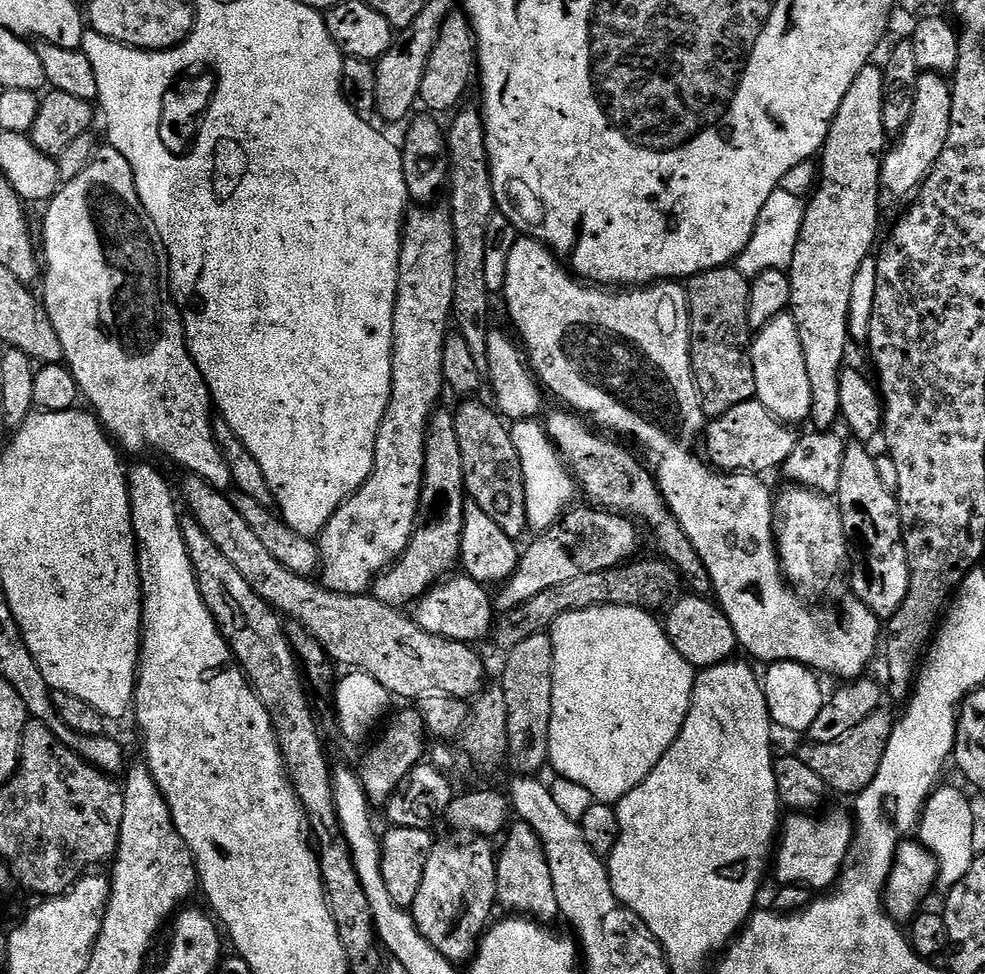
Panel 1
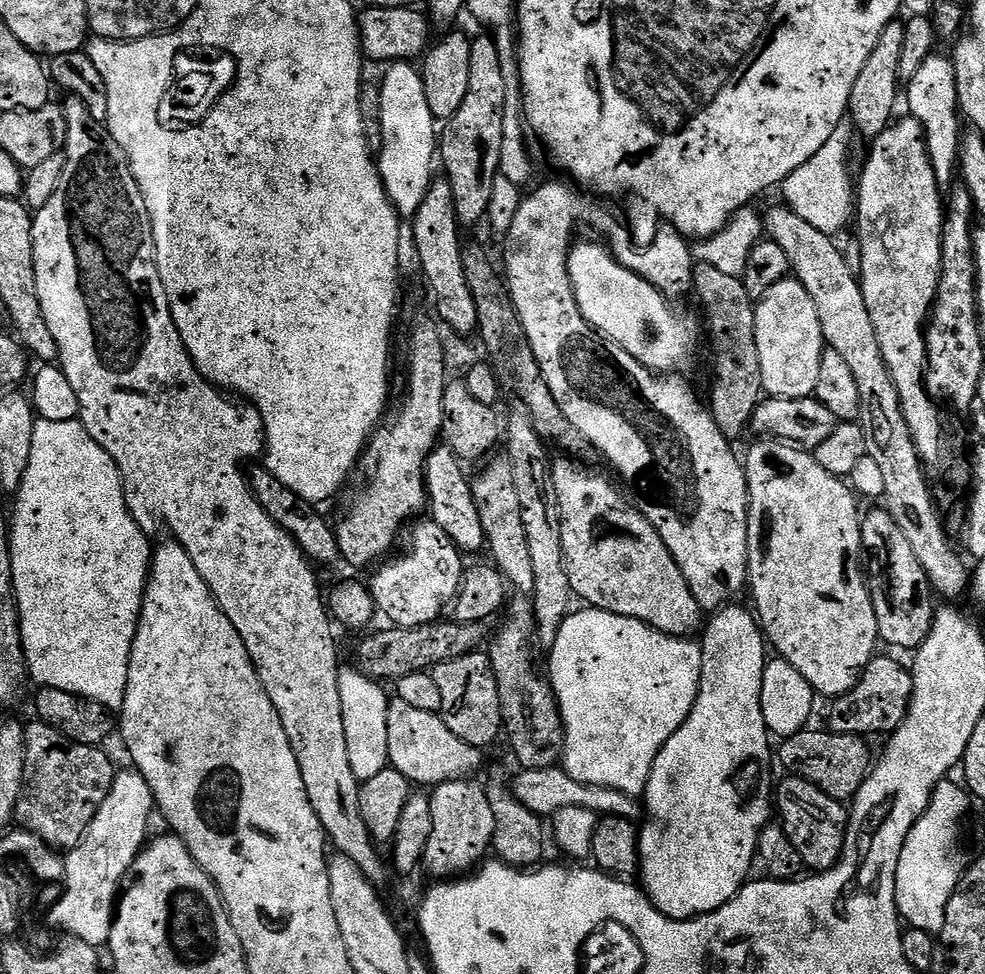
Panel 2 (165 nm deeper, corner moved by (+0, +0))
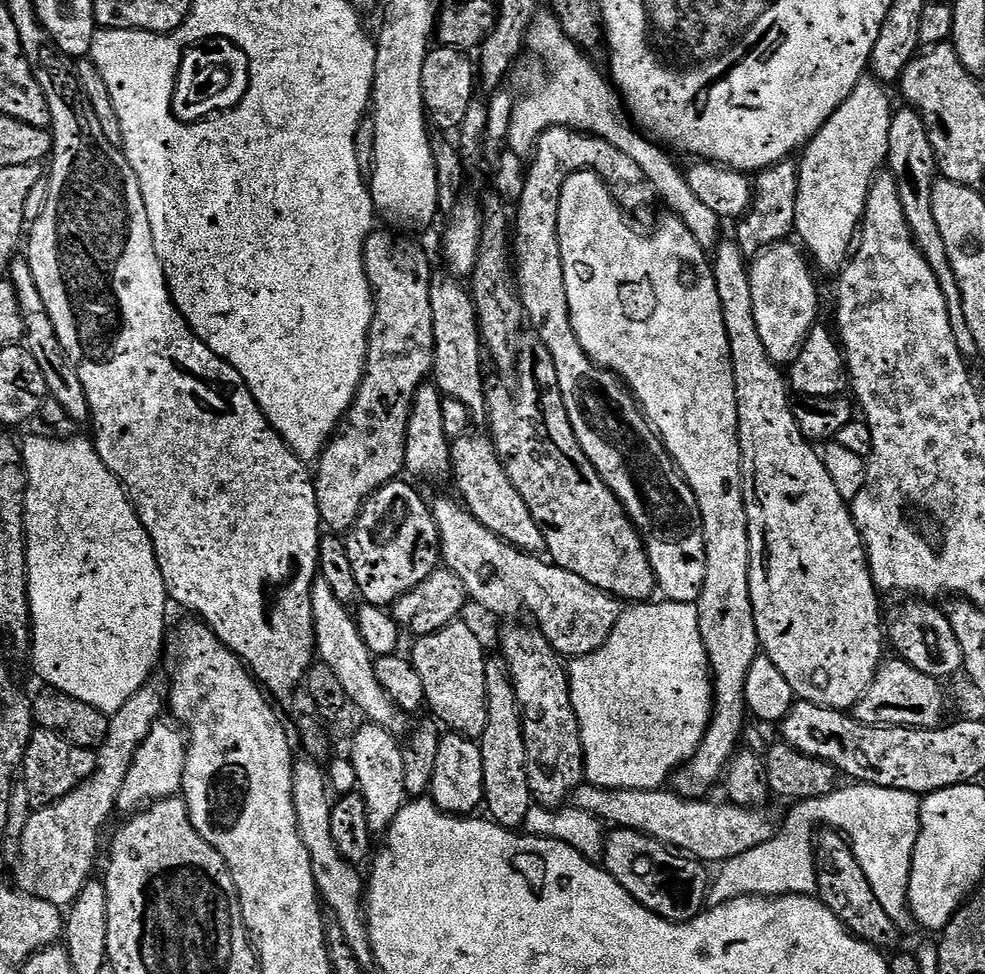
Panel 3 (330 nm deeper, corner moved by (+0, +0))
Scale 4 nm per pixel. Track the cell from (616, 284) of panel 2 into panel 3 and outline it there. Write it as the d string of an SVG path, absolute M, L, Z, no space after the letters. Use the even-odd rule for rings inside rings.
M575 172L564 179L558 202L558 242L568 320L582 350L593 364L616 373L627 385L641 412L655 428L656 435L676 463L676 469L684 475L690 490L694 490L694 498L698 502L706 542L706 582L695 606L708 666L712 670L714 703L712 721L708 723L706 734L692 759L675 773L674 788L685 798L704 798L715 784L717 787L728 761L741 747L740 735L744 732L746 717L746 674L750 674L750 666L761 655L762 649L750 602L750 538L740 465L738 398L734 390L730 342L726 338L726 322L722 318L722 302L718 302L718 286L714 286L709 253L677 216L668 214L665 217L649 236L643 236L624 221L624 209L601 177L594 172Z

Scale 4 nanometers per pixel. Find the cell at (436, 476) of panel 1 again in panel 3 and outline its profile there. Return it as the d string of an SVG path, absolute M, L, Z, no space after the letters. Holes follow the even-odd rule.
M373 230L364 242L364 269L372 287L372 321L368 331L368 353L364 376L356 389L356 397L348 413L332 434L314 464L316 501L321 525L329 533L347 533L356 524L364 503L379 488L397 479L405 471L404 459L408 445L408 419L414 394L431 377L434 366L434 314L430 310L430 290L434 269L419 244L419 239L396 230Z

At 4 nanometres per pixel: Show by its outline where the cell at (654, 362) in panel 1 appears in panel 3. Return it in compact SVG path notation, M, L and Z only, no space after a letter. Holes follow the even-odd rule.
M551 128L543 132L540 141L536 143L536 151L530 157L524 177L524 189L514 208L514 256L518 261L514 279L520 304L524 308L527 323L536 331L535 339L541 340L554 358L554 370L558 370L558 386L562 390L562 402L566 402L566 414L570 418L570 426L574 426L574 434L586 458L590 458L602 482L606 482L606 486L610 486L610 490L622 502L632 524L644 539L650 566L656 575L659 595L665 601L695 604L700 599L702 586L706 582L706 542L694 490L690 490L684 475L676 469L676 463L672 461L660 437L656 435L655 428L648 423L641 412L635 396L625 387L616 373L592 363L592 359L582 350L572 324L568 320L566 286L558 242L558 202L564 179L575 172L596 173L603 179L625 213L632 215L633 212L640 220L650 219L652 207L658 204L654 186L648 181L646 174L642 174L642 166L638 166L638 162L622 154L618 146L610 146L610 142L602 138L589 136L586 132L575 132L569 128Z

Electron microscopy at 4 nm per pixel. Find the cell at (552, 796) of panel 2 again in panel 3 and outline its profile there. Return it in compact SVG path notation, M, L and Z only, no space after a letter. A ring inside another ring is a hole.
M585 782L577 786L570 800L578 810L584 810L587 814L596 816L605 825L641 832L643 836L649 836L659 844L664 844L667 848L689 858L695 858L708 866L719 865L738 854L746 854L746 850L754 850L754 846L762 846L762 842L771 840L778 831L777 821L775 824L767 816L767 811L759 808L740 808L731 802L707 804L709 802L707 799L685 798L672 790L658 788L654 790L610 790Z

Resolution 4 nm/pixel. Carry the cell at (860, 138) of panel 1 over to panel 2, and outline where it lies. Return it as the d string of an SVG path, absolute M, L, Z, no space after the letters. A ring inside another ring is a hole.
M899 19L890 21L878 38L878 46L866 58L866 66L862 66L862 74L858 74L858 82L854 82L854 90L850 90L848 116L857 133L865 136L868 142L881 136L893 123L892 111L896 108L896 99L902 96L902 81L898 74L898 65L902 62L902 38L904 25Z

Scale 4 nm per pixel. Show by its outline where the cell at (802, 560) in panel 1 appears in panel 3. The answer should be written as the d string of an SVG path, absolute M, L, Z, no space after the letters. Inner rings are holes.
M732 238L721 239L710 259L714 286L718 286L718 302L722 302L738 398L740 465L750 538L748 581L760 646L763 655L778 666L782 678L790 682L790 690L797 701L823 708L852 710L876 677L885 655L884 644L886 648L881 597L868 568L868 552L856 529L849 501L838 494L821 453L815 452L802 430L798 430L789 381L785 373L784 376L780 373L783 372L781 365L770 358L758 334L758 322L754 322L754 294L750 294L749 261Z

